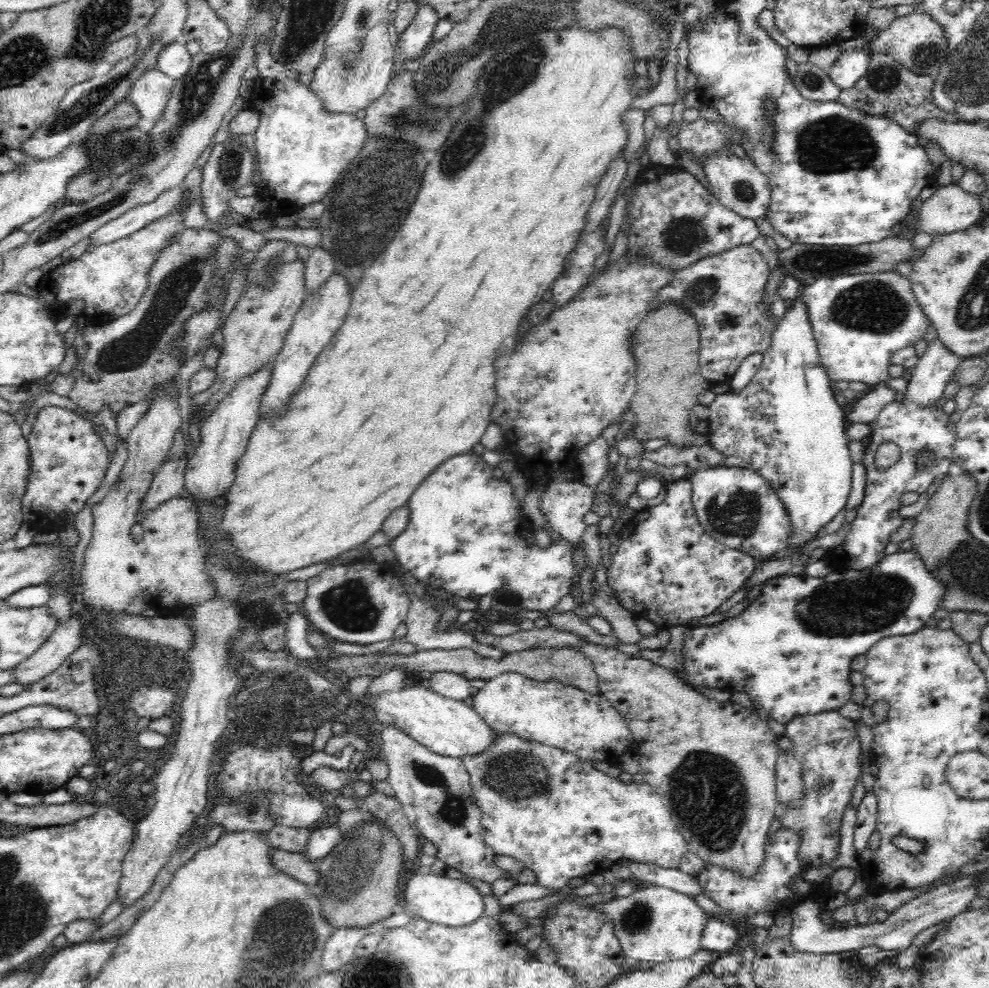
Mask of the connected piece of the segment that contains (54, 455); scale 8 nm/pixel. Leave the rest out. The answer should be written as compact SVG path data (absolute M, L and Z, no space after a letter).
M44 406L38 410L32 432L28 439L29 456L32 459L32 470L24 486L24 495L21 501L22 522L29 524L37 532L56 530L59 542L74 552L74 545L78 542L78 533L73 526L64 523L68 514L77 514L85 503L94 495L94 492L104 478L108 468L108 453L103 442L94 434L92 424L83 420L78 414L58 408L58 406Z

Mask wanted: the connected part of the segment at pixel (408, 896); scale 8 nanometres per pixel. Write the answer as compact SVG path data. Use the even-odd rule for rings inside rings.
M427 870L412 874L410 880L406 882L404 902L406 902L404 910L411 917L420 917L428 922L449 927L468 926L477 918L484 916L486 910L483 894L474 884L461 878L434 875Z

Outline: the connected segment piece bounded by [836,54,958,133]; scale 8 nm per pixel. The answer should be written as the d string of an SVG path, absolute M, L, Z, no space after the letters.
M875 54L870 56L867 73L856 84L848 90L840 91L836 101L848 108L853 108L863 113L892 119L909 133L914 132L914 126L926 118L941 118L948 122L956 122L958 117L952 113L946 113L934 105L932 101L933 77L930 75L918 76L912 71L904 68L894 59Z

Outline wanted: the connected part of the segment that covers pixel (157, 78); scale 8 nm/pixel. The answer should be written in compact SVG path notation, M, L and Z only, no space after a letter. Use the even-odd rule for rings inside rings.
M158 67L148 68L132 82L127 97L139 110L141 117L137 127L143 133L147 133L160 118L174 82L175 79L164 74Z

